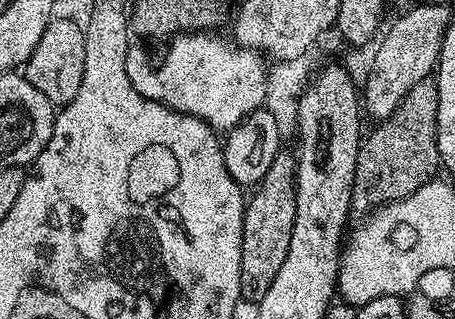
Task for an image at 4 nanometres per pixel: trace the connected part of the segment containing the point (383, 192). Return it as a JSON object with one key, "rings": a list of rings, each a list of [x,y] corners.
{"rings":[[[429,79],[420,83],[409,91],[401,106],[388,119],[375,125],[376,130],[370,131],[363,137],[362,145],[358,149],[356,178],[353,180],[353,202],[351,209],[355,212],[368,212],[383,204],[390,204],[407,197],[408,194],[418,192],[420,186],[433,179],[439,171],[438,142],[439,120],[439,90]]]}

